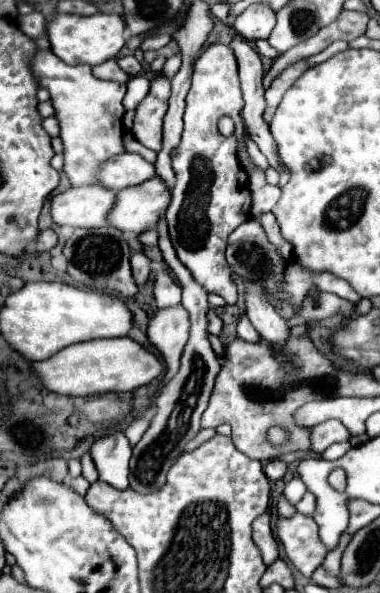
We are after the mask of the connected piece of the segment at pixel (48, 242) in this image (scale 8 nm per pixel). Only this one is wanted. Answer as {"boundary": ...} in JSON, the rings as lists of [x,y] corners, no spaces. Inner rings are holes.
{"boundary":[[[45,229],[37,237],[37,251],[51,251],[57,243],[57,235],[53,229]]]}

